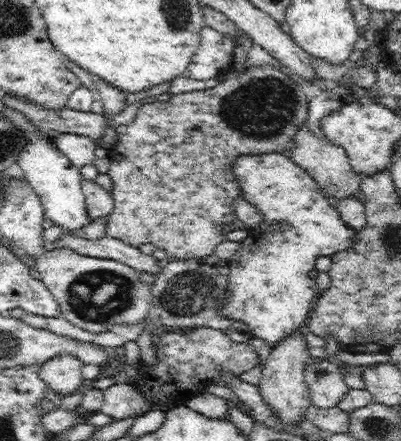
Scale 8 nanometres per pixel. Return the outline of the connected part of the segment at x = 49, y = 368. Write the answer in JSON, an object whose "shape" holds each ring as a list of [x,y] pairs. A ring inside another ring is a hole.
{"shape":[[[55,356],[40,366],[40,378],[55,393],[67,396],[81,386],[84,380],[81,372],[83,366],[75,356]]]}

